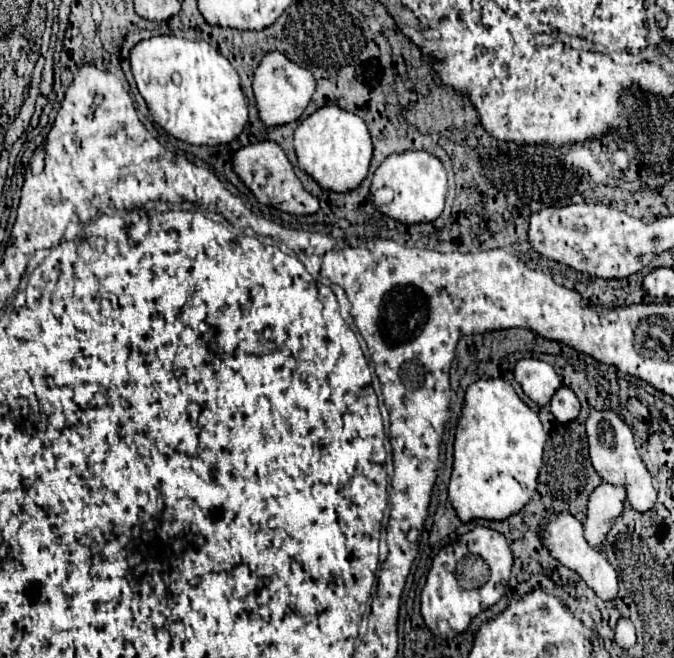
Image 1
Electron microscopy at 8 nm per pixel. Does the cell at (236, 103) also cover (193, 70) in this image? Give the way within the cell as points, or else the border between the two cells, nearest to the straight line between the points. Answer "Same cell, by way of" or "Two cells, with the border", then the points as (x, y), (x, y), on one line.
Same cell, by way of (215, 104), (200, 101)

